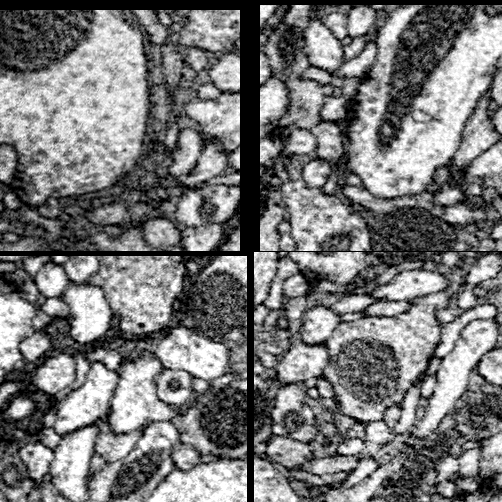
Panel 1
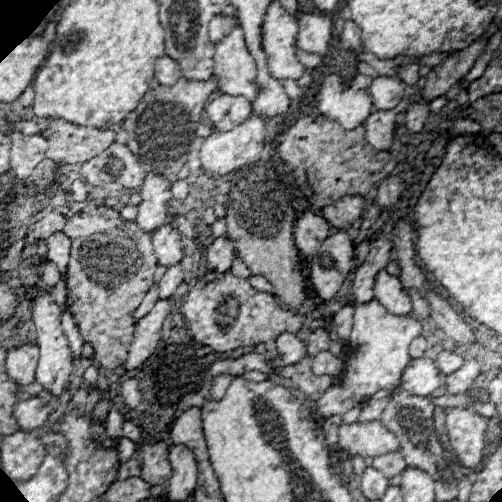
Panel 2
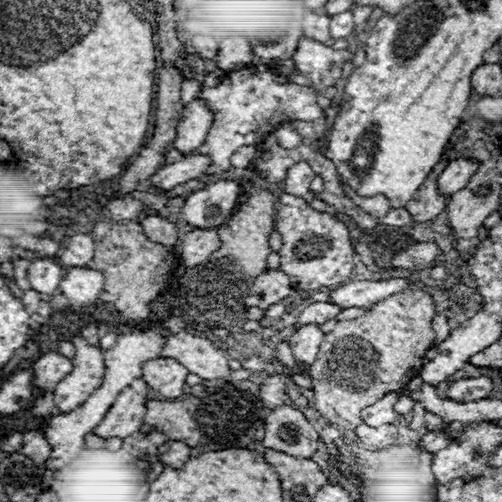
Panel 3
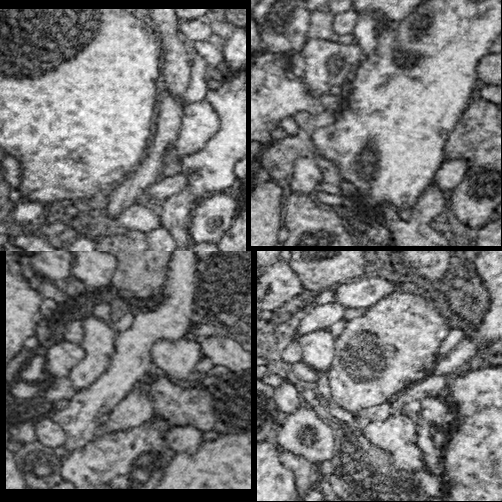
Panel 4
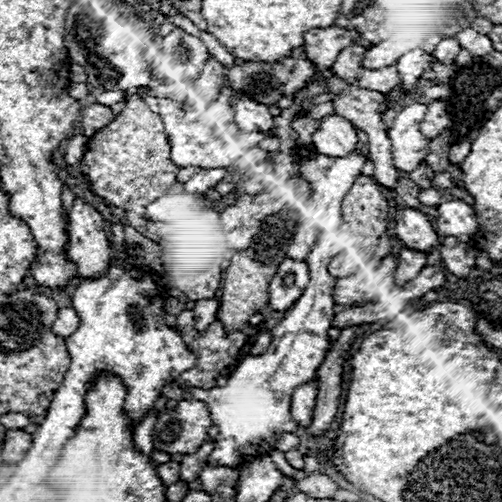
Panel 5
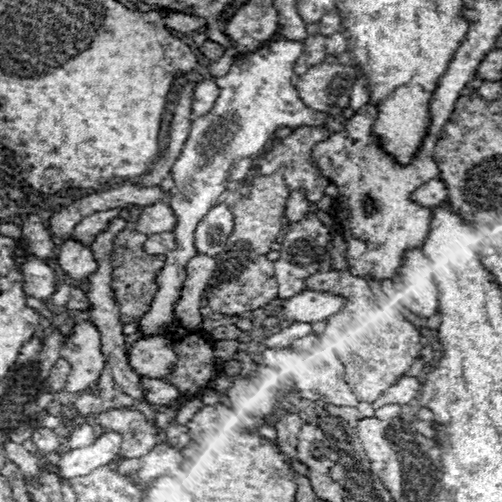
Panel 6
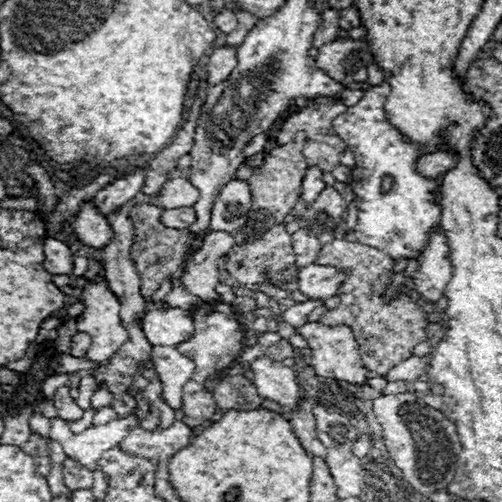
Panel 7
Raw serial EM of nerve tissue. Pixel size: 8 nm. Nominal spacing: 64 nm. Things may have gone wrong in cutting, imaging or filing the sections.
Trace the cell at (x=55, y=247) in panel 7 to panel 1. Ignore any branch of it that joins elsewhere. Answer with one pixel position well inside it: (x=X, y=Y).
(x=52, y=280)

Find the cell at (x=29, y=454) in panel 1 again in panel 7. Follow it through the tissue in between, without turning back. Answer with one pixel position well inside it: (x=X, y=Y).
(x=67, y=409)

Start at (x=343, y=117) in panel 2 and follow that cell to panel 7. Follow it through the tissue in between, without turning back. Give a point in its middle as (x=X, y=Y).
(x=93, y=230)

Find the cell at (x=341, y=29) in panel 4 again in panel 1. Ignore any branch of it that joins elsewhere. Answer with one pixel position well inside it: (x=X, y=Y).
(x=361, y=20)

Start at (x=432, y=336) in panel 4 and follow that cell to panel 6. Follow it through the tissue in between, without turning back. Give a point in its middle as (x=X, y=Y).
(x=377, y=343)

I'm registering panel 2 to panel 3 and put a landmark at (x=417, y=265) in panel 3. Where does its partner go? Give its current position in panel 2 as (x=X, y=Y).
(x=144, y=373)

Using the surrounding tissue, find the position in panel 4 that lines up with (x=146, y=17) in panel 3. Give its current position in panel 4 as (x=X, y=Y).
(x=148, y=25)

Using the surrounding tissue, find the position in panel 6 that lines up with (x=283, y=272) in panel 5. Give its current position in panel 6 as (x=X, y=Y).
(x=219, y=236)

